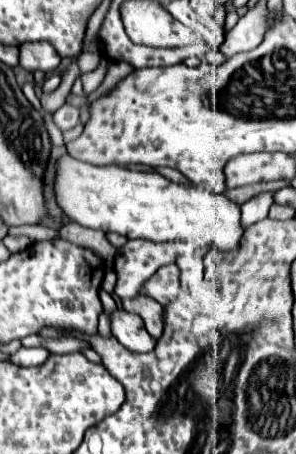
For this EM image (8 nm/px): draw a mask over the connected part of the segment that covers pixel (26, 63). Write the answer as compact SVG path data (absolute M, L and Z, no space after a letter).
M23 43L21 47L21 59L19 65L27 71L45 71L51 73L59 67L61 57L55 49L49 47L49 43Z

